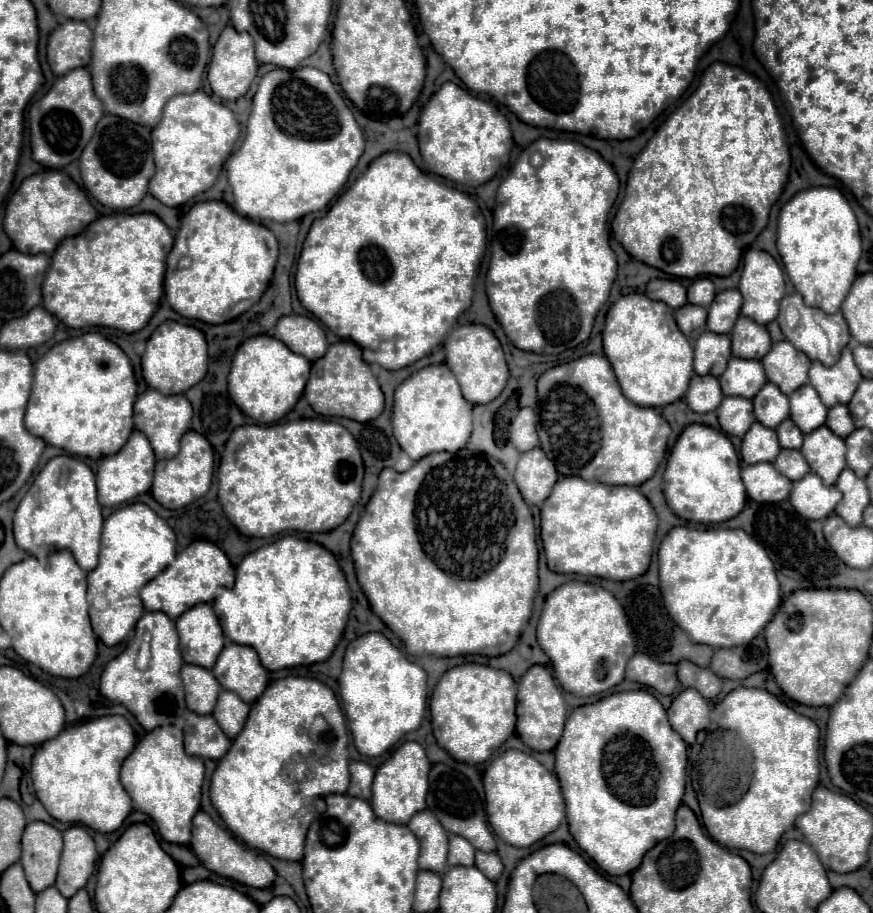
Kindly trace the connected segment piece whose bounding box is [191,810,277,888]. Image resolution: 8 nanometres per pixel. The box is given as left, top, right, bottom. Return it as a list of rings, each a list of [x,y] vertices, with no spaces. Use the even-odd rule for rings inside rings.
[[[203,810],[197,812],[197,816],[193,818],[193,838],[191,838],[191,850],[197,854],[197,858],[203,862],[203,866],[219,876],[231,878],[235,882],[241,882],[245,886],[251,888],[269,888],[275,880],[275,870],[273,866],[255,850],[249,850],[241,844],[237,844],[237,840],[223,830],[221,826],[217,826],[209,814],[205,814]]]

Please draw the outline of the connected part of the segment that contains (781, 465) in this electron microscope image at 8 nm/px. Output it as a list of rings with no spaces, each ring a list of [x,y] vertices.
[[[781,450],[775,460],[775,468],[779,468],[779,472],[789,480],[801,480],[809,472],[809,464],[803,460],[799,450]]]

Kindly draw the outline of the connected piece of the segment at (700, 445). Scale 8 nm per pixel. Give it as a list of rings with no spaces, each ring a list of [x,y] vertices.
[[[691,424],[677,438],[663,474],[663,494],[669,508],[683,520],[719,524],[735,518],[747,504],[739,476],[739,456],[731,440],[711,426]]]

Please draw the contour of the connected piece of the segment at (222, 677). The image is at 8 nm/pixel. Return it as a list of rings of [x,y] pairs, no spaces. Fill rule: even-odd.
[[[229,644],[213,666],[213,676],[225,690],[235,692],[243,702],[253,704],[267,686],[267,670],[253,648]]]

